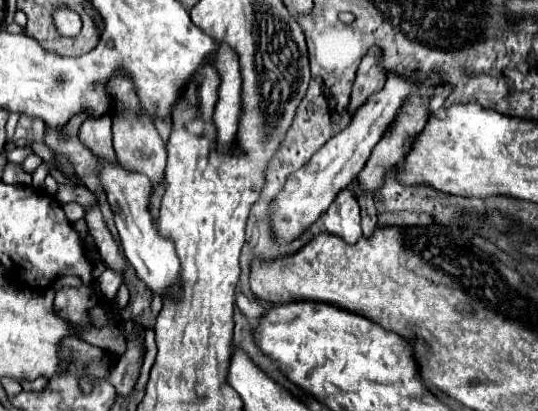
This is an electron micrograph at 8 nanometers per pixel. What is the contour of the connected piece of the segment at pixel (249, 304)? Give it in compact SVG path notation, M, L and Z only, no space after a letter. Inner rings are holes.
M242 291L236 293L236 307L240 309L240 313L242 313L246 319L258 319L258 317L262 317L264 311L266 311L256 299L244 295Z

